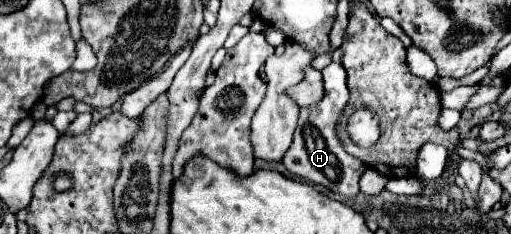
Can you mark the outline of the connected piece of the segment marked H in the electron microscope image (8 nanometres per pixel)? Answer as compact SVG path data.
M330 63L328 67L322 69L324 75L324 85L326 85L326 95L320 103L304 107L300 111L298 127L294 131L294 141L290 149L286 151L286 157L282 159L284 167L306 181L320 183L328 187L334 193L340 193L344 197L356 197L358 195L358 179L366 165L358 161L356 157L348 155L342 147L342 141L336 135L336 123L342 117L346 103L348 103L348 87L346 87L346 69L341 63Z

